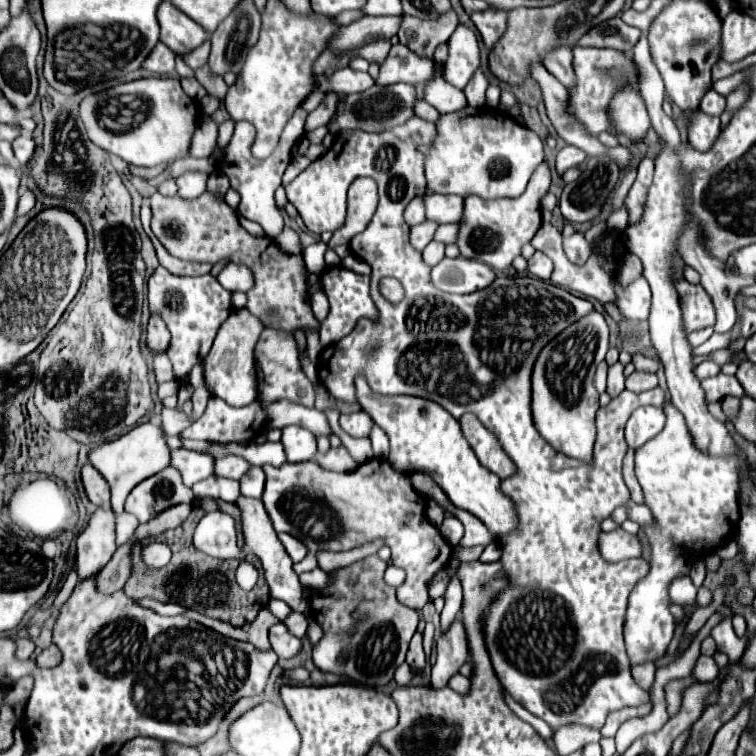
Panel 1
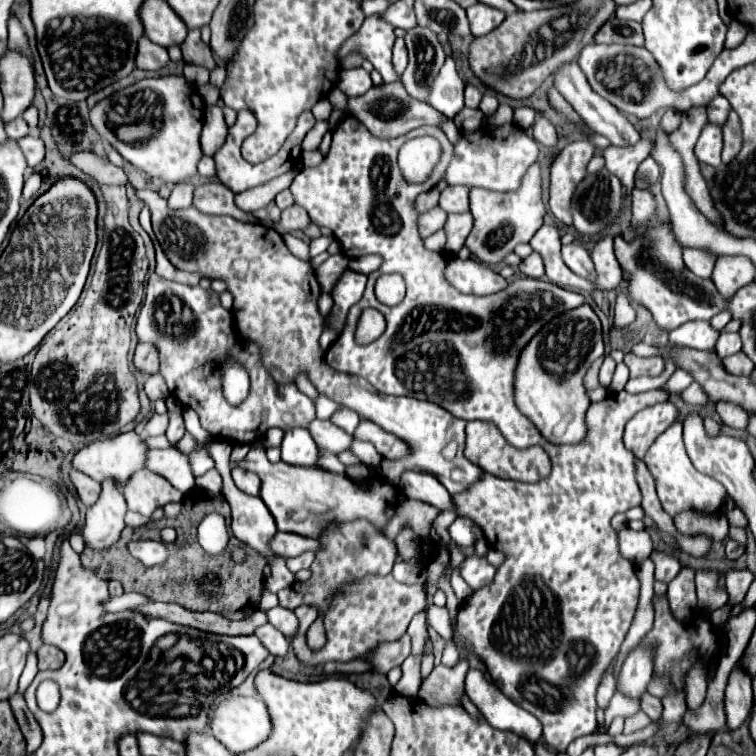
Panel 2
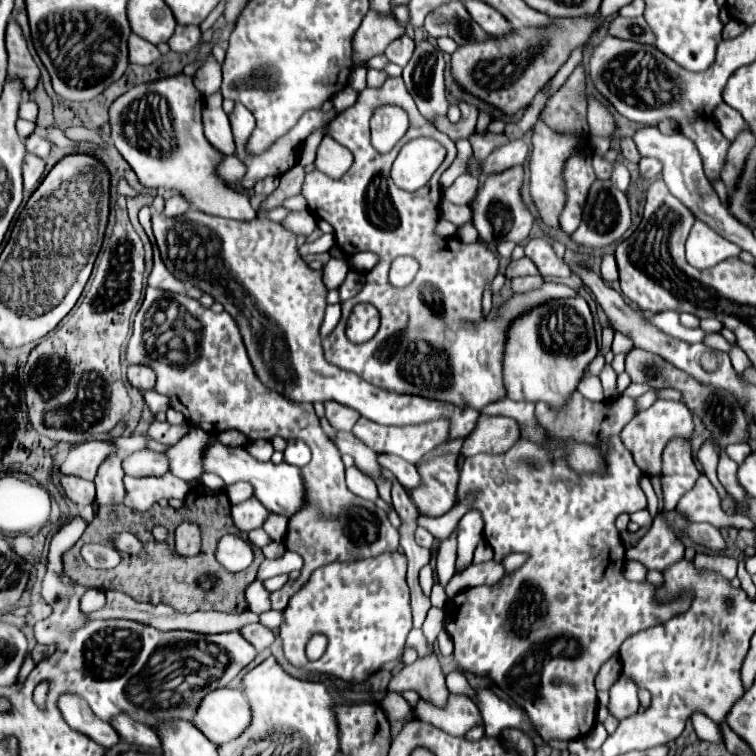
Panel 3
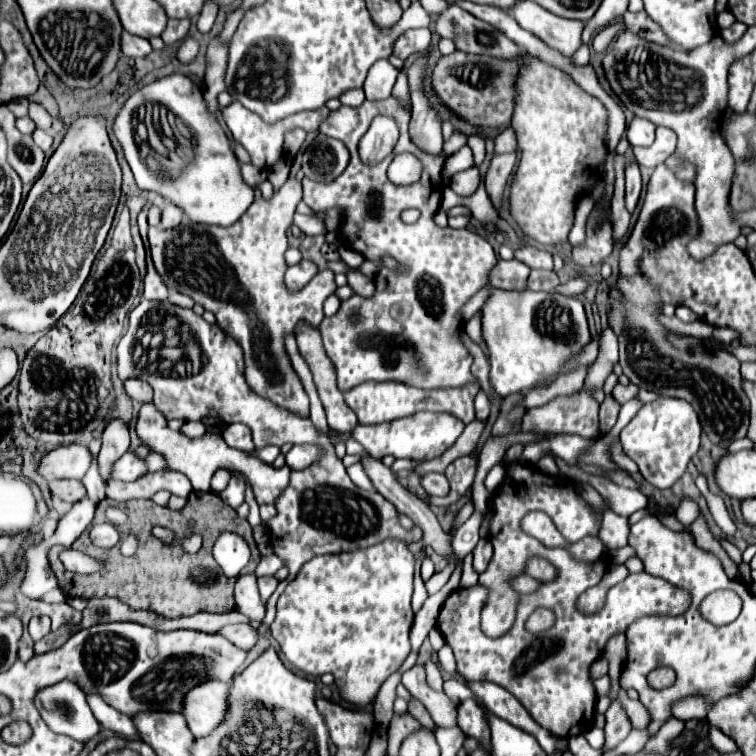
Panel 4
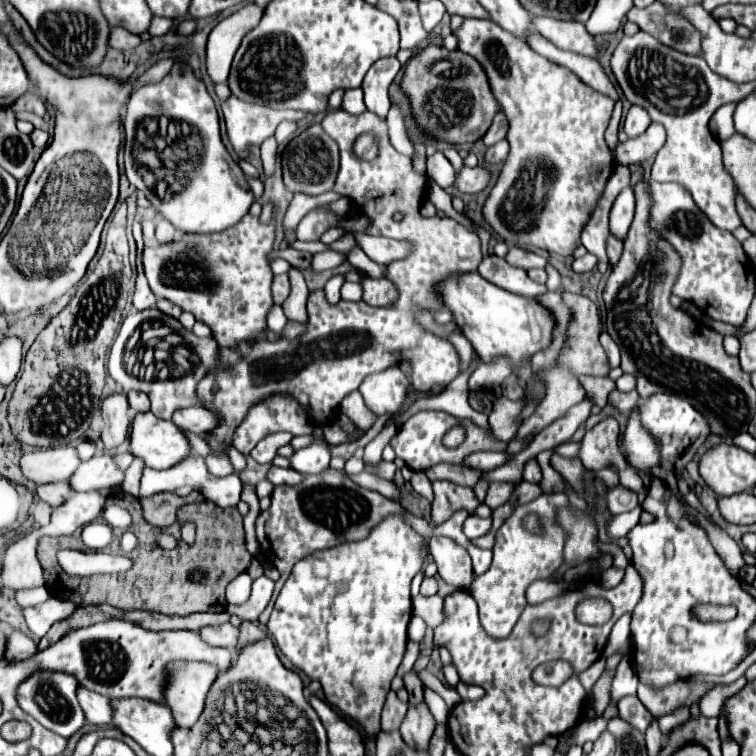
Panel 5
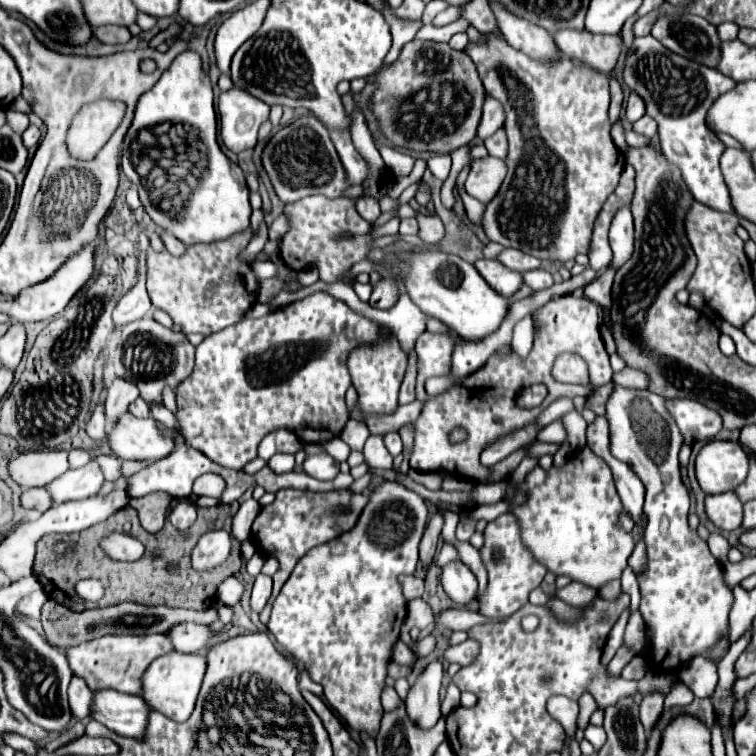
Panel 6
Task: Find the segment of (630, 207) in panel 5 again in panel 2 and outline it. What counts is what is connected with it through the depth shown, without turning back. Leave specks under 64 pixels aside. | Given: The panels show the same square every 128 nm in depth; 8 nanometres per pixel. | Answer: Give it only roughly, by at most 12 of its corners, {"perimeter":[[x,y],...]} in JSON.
{"perimeter":[[576,62],[554,76],[556,90],[612,146],[632,146],[638,130],[590,88]]}

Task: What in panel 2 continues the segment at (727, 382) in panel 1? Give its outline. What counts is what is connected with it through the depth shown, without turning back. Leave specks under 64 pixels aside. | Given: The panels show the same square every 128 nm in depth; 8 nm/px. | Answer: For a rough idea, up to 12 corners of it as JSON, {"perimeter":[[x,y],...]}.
{"perimeter":[[692,382],[680,396],[688,404],[708,404],[700,384]]}

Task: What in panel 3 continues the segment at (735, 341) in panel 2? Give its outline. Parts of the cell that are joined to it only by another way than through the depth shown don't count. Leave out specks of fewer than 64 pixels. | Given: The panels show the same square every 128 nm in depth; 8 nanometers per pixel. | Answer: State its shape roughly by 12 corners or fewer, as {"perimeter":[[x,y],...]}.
{"perimeter":[[738,348],[730,352],[732,366],[738,374],[752,366],[750,358]]}

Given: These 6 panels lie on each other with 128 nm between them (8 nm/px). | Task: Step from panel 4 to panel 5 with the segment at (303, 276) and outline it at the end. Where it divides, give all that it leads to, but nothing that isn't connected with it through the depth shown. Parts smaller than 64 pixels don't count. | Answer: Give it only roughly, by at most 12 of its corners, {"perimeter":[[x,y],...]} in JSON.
{"perimeter":[[288,274],[274,276],[272,300],[282,304],[290,292]]}

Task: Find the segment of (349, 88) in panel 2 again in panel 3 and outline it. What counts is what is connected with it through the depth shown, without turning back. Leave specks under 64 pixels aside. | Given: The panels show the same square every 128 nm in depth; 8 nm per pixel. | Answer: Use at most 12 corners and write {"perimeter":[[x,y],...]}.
{"perimeter":[[356,68],[350,86],[362,92],[366,88],[366,68]]}

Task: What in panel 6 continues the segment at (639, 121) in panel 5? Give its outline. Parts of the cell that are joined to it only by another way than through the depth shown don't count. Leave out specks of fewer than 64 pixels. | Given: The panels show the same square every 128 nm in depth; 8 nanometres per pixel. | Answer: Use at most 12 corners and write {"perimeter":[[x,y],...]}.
{"perimeter":[[632,92],[626,104],[626,118],[636,122],[646,112],[644,100]]}

